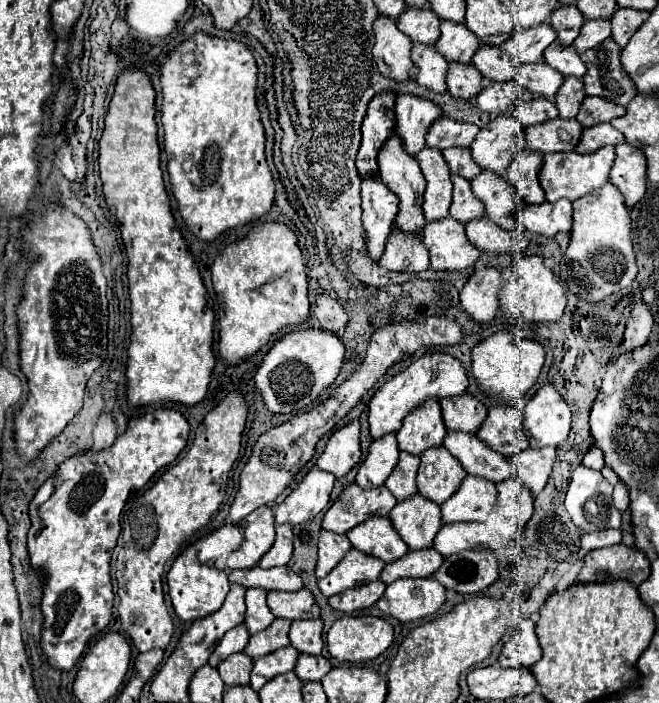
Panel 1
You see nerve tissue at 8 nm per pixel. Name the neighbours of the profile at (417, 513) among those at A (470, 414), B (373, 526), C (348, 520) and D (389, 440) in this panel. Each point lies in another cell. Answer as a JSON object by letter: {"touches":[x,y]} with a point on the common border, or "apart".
{"A":"apart","B":{"touches":[398,533]},"C":{"touches":[391,509]},"D":"apart"}

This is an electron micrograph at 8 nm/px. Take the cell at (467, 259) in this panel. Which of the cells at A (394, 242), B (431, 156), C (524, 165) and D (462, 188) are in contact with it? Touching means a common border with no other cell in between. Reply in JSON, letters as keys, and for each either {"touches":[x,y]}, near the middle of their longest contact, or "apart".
{"A":{"touches":[426,250]},"B":{"touches":[438,219]},"C":"apart","D":{"touches":[456,220]}}

